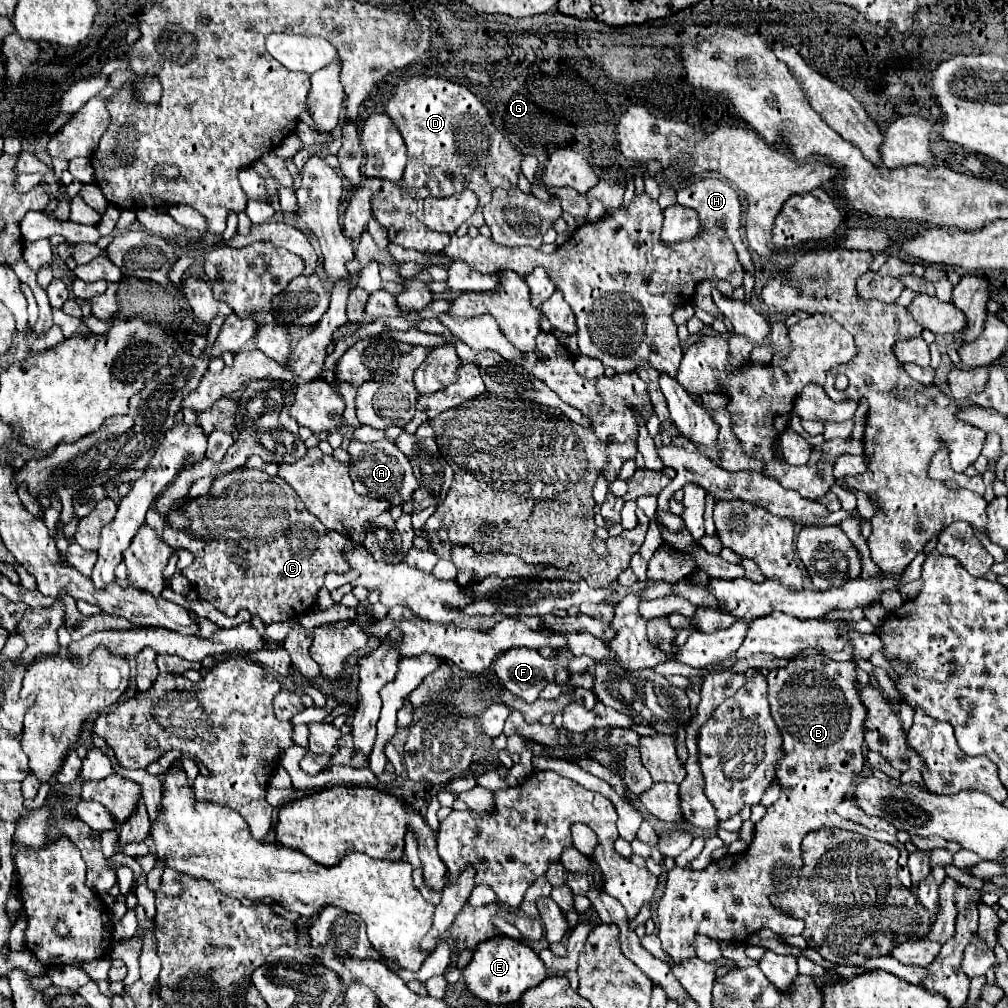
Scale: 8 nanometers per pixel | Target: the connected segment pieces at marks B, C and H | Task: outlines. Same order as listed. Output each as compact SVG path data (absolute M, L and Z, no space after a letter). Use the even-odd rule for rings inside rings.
M807 658L789 660L785 668L777 672L771 670L767 674L769 682L769 704L771 716L783 736L783 754L781 760L775 764L777 782L781 784L779 800L767 808L767 814L761 822L755 824L755 838L751 846L735 856L725 856L721 860L713 860L703 870L691 868L671 868L667 872L667 888L663 898L657 904L657 918L659 918L659 938L663 950L675 960L685 962L695 956L695 936L705 934L709 938L719 940L737 940L745 942L749 936L757 934L761 928L771 928L775 934L789 936L801 934L801 920L793 916L785 916L779 912L769 896L773 892L787 892L797 888L799 884L799 870L803 866L801 858L801 840L807 832L817 830L821 826L835 826L841 830L855 830L853 822L847 822L835 814L835 806L845 798L849 788L855 788L859 776L863 772L863 734L865 734L865 718L867 708L863 708L857 692L855 680L855 662L837 662L835 674L825 674L825 662L821 658L815 660L815 672L807 672Z
M261 470L231 472L215 478L209 492L221 494L193 498L187 504L191 528L205 536L207 542L175 532L169 526L165 526L165 542L171 548L193 552L195 562L183 570L183 576L197 588L199 598L211 602L219 612L235 616L245 608L265 624L293 620L315 608L325 574L349 570L343 552L347 552L351 540L327 530L281 476L269 476ZM233 554L251 562L249 572L231 562Z
M705 178L705 180L699 180L687 188L679 188L677 190L677 202L681 206L687 206L687 208L693 208L697 214L699 214L699 220L701 220L701 230L705 232L717 232L719 228L723 228L727 232L727 238L733 242L735 250L737 250L737 256L739 256L739 262L743 266L743 270L747 274L755 274L755 266L753 266L753 260L747 252L747 244L743 242L741 238L741 204L739 204L739 194L737 194L737 188L727 182L727 180L713 180L713 178Z

